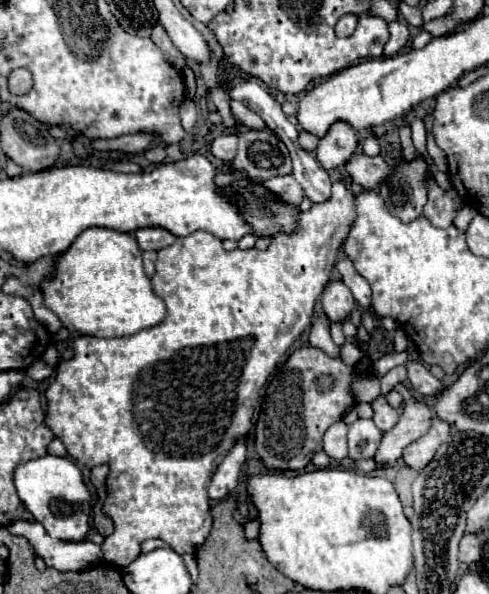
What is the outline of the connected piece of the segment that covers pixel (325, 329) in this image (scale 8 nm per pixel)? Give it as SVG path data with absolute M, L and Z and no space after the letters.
M325 315L319 317L319 319L313 323L309 341L311 341L313 347L319 347L319 349L325 351L329 357L339 357L339 347L333 343L333 339L331 339L331 335L329 335L329 321L327 321Z

